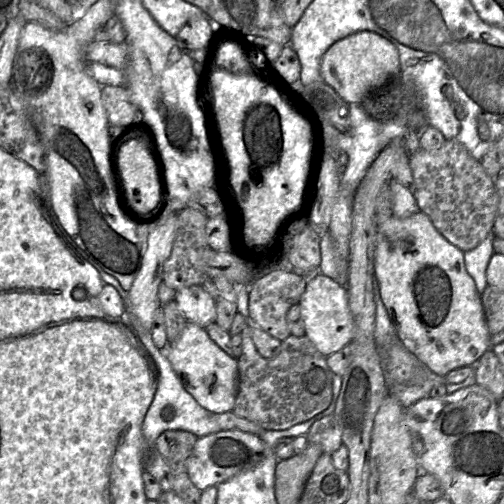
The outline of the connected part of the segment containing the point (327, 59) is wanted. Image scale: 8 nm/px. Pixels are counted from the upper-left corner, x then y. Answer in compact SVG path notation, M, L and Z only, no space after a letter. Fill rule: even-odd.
M359 31L338 40L325 52L320 63L325 81L347 103L360 103L400 73L396 46L386 37L371 31Z

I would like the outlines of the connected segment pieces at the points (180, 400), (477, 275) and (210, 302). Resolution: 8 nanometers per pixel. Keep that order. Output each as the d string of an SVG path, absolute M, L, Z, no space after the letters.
M131 321L131 324L138 338L153 358L158 369L157 389L142 423L145 441L155 444L157 438L168 430L188 431L198 438L222 431L215 419L215 413L203 408L194 397L187 392L180 378L167 360L165 352L158 350L154 345L151 331L142 329L135 321Z
M492 229L477 247L464 252L465 268L473 278L480 295L488 285L486 280L486 270L491 257L494 254L494 238L495 234Z
M201 285L178 290L174 301L183 312L187 322L192 322L202 328L215 322L216 299Z

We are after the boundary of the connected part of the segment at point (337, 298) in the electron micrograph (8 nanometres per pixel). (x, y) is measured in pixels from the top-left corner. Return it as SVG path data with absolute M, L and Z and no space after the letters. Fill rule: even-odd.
M315 273L307 278L305 291L298 304L305 325L305 335L325 357L343 349L353 340L355 326L346 286L341 286L322 273Z

